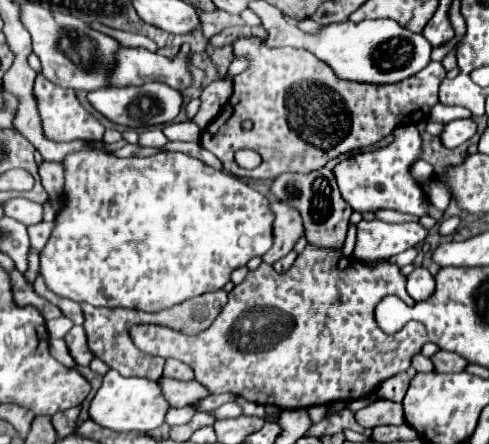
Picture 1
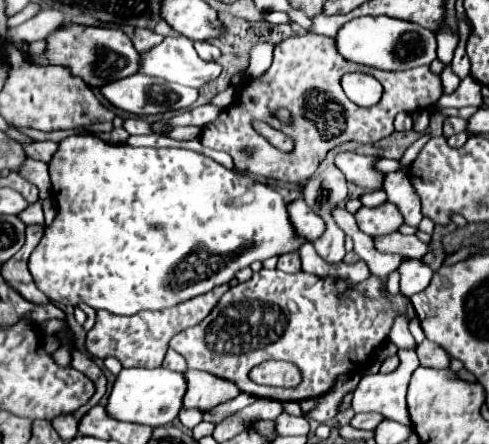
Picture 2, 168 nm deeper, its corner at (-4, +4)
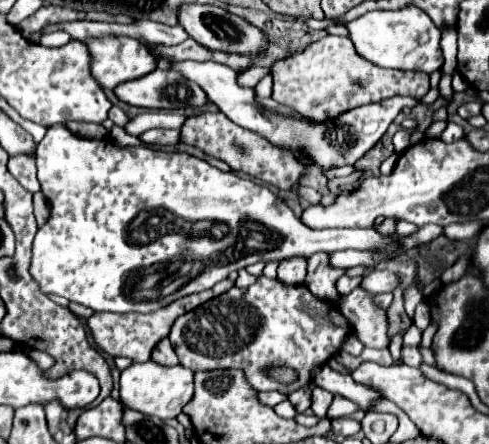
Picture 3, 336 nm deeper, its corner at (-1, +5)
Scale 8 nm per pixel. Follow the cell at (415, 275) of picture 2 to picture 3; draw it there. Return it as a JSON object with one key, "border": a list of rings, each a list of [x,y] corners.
{"border":[[[371,270],[369,274],[363,276],[361,282],[361,288],[371,292],[373,296],[381,292],[393,292],[397,286],[399,286],[399,278],[389,270]]]}

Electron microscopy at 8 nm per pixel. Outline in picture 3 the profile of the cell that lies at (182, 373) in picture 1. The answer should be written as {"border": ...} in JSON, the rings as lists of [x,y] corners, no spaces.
{"border":[[[169,338],[159,340],[159,344],[151,352],[151,360],[155,360],[157,364],[163,364],[163,366],[175,366],[175,364],[179,364],[177,354],[173,352],[173,346],[171,346]]]}

